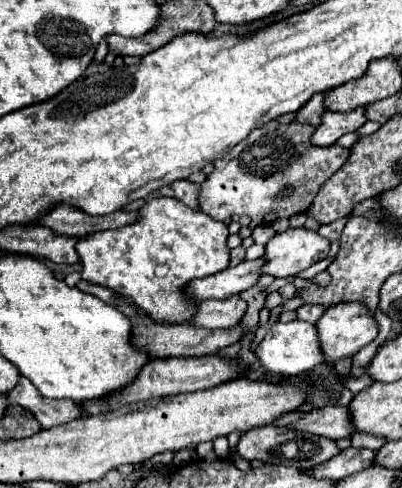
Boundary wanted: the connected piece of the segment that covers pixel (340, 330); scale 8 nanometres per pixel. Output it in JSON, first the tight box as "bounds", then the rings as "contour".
{"bounds":[316,303,378,363],"contour":[[[338,303],[326,309],[326,313],[316,323],[320,333],[320,345],[324,351],[324,357],[328,363],[334,363],[342,357],[354,357],[364,345],[376,339],[378,335],[378,323],[368,311],[364,303]]]}

